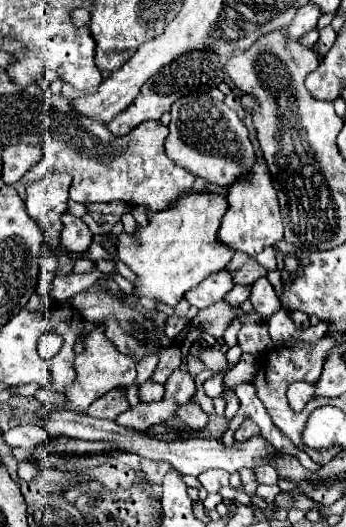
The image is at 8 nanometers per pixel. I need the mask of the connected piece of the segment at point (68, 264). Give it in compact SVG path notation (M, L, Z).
M51 173L49 177L43 177L41 181L35 181L33 185L27 187L27 197L25 197L25 205L27 205L27 211L33 219L37 219L41 231L43 231L43 237L45 237L45 249L55 253L57 255L57 261L59 261L59 267L57 267L57 275L71 275L73 273L73 267L75 267L75 261L71 257L71 253L61 245L61 229L63 229L63 223L61 223L61 217L69 211L69 185L71 185L71 177L67 173Z

